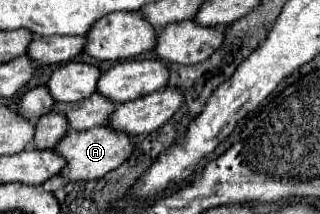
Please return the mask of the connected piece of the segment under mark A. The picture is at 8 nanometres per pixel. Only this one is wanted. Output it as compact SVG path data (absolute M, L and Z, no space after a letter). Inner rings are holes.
M99 126L99 128L91 128L91 130L69 130L67 138L63 138L63 142L59 142L59 146L53 148L61 158L65 158L63 170L59 172L63 178L67 178L69 182L87 182L87 180L97 180L103 178L107 172L115 170L119 164L123 164L131 152L133 152L133 144L131 138L127 134L115 134L111 130L107 130L107 126Z

